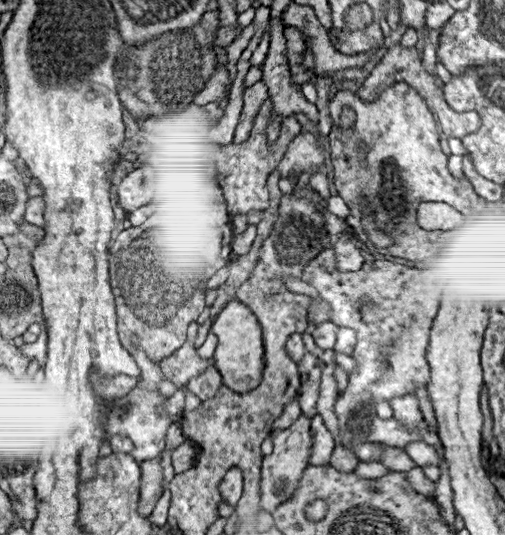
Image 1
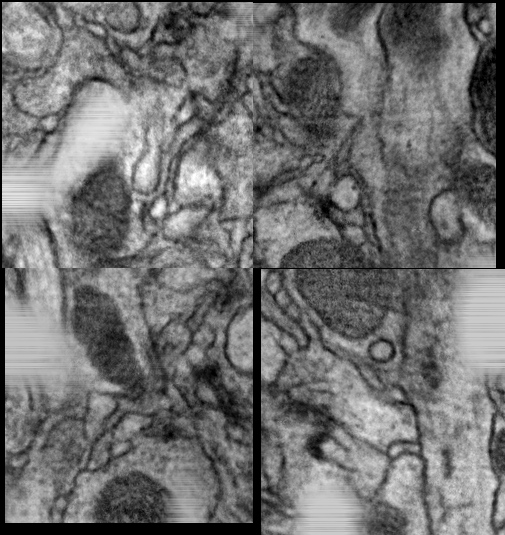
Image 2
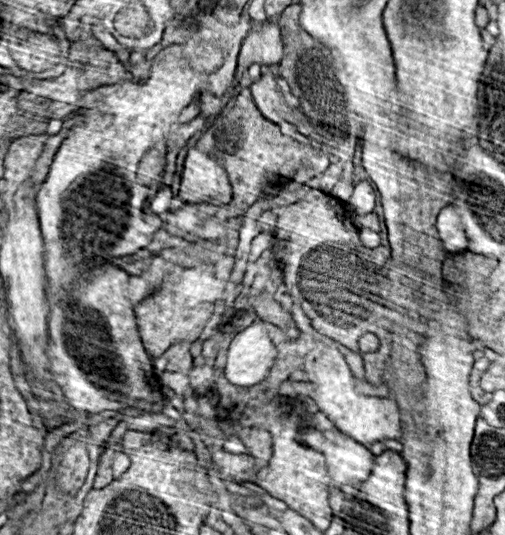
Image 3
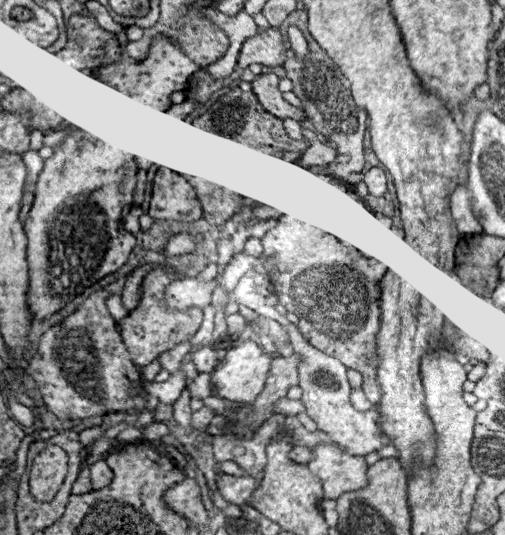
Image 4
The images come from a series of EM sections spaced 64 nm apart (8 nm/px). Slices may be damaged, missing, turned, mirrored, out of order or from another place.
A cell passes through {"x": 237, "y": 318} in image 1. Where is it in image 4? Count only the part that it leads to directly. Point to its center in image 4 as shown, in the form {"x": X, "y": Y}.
{"x": 243, "y": 375}

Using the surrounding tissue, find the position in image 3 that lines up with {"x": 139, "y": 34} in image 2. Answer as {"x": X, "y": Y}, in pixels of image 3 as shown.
{"x": 149, "y": 38}

